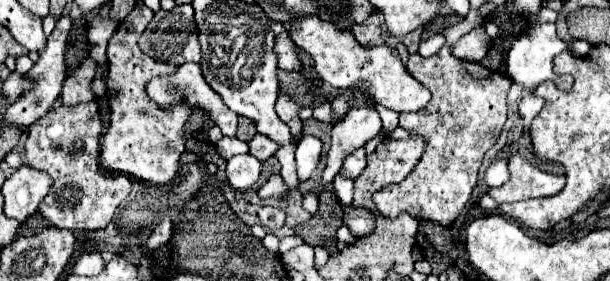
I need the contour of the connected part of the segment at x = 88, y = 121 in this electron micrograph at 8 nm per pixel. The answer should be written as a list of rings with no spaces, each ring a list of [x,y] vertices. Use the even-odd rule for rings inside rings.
[[[92,100],[92,104],[54,108],[28,130],[24,152],[26,164],[48,172],[54,180],[50,194],[40,206],[40,214],[48,218],[52,226],[72,232],[106,228],[120,202],[130,194],[132,180],[128,176],[104,174],[98,164],[102,132],[104,124],[96,100]]]

